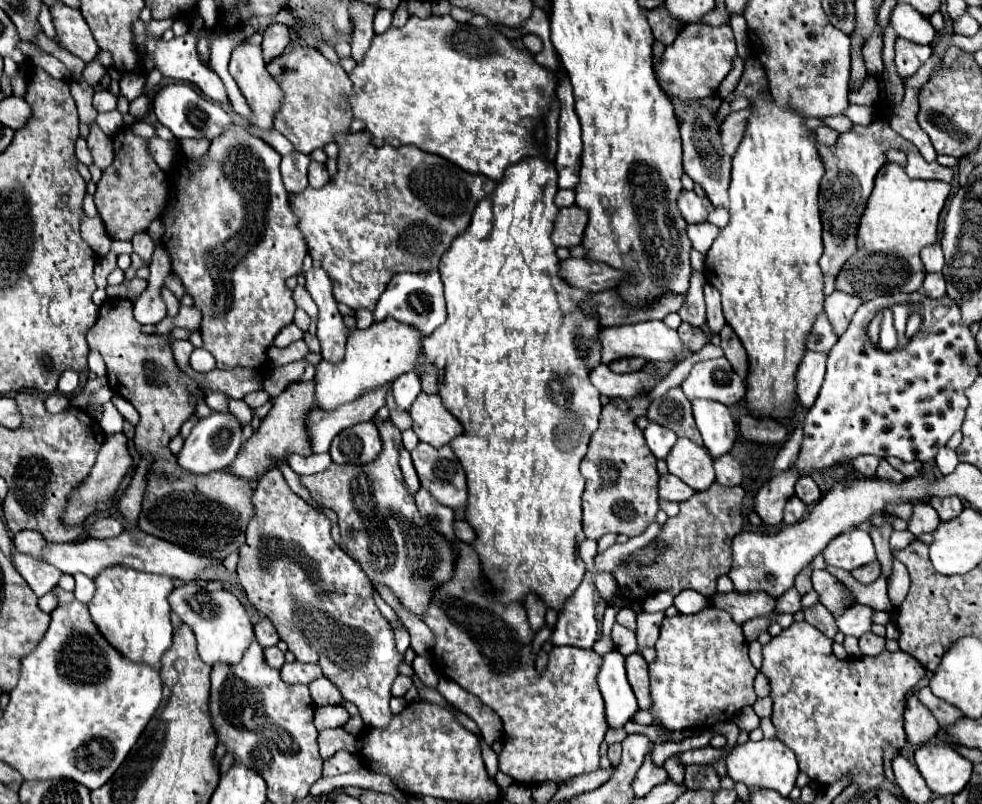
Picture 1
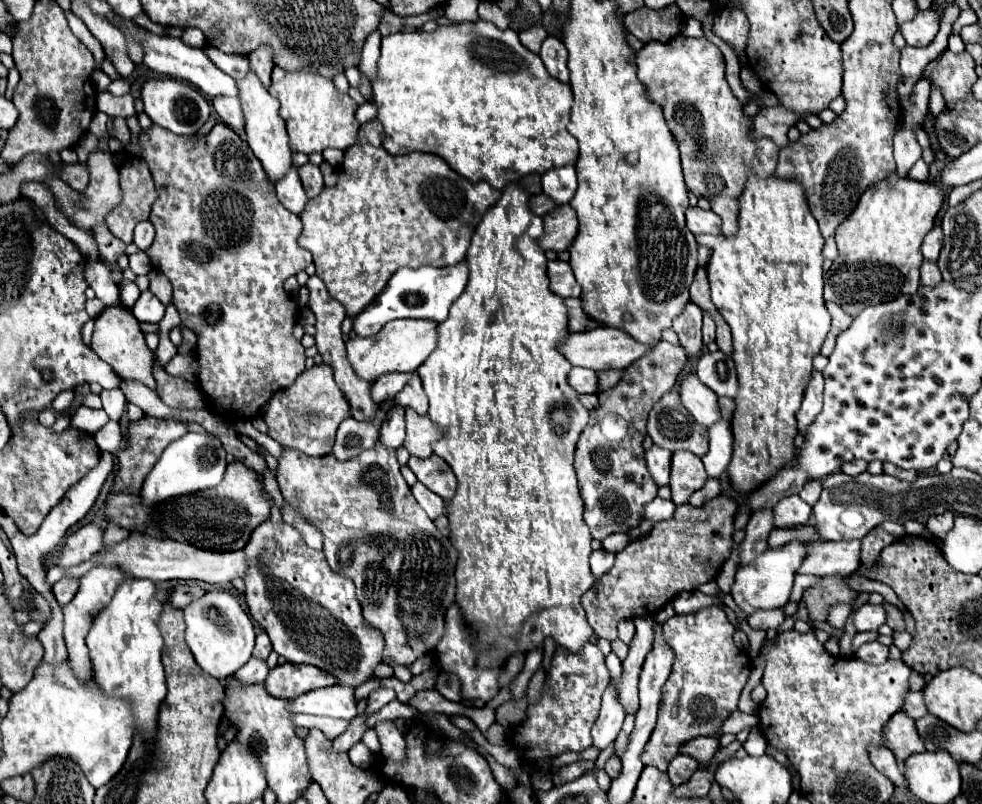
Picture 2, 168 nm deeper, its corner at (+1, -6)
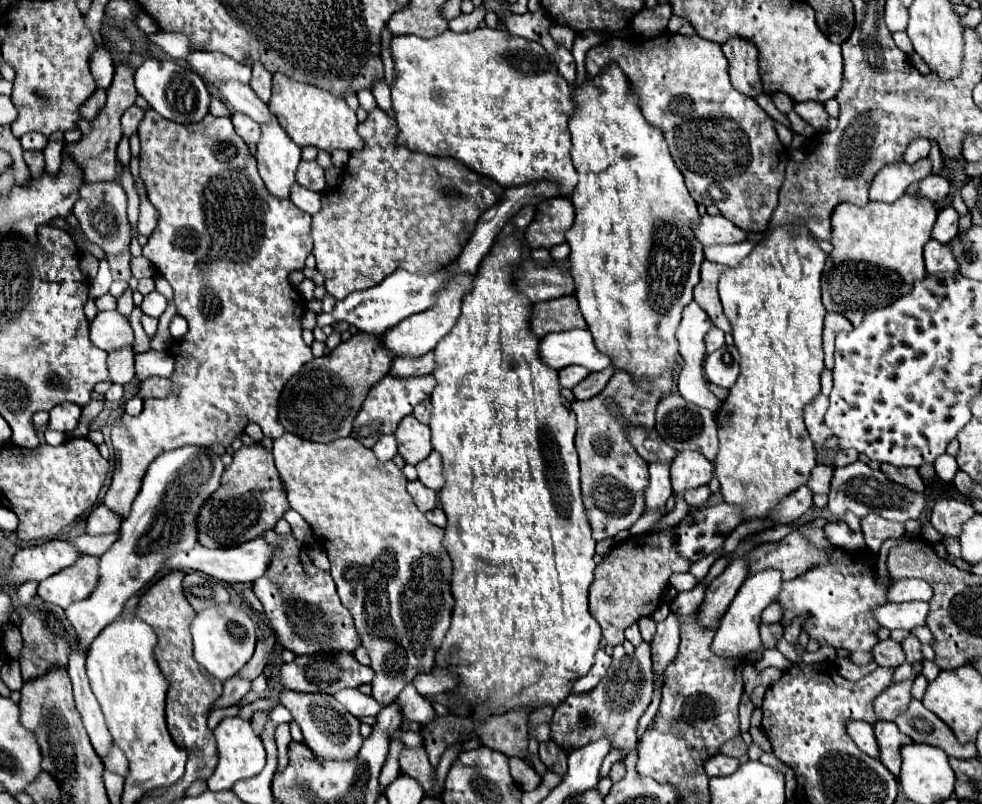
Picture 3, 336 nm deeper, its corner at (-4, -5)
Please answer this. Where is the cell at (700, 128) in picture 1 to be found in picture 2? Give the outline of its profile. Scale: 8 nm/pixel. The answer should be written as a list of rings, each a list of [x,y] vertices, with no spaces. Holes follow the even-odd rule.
[[[673,36],[669,42],[647,42],[633,58],[637,66],[637,76],[645,86],[647,98],[663,108],[665,122],[679,146],[681,166],[685,174],[687,190],[697,194],[699,198],[707,198],[711,210],[723,220],[723,234],[733,236],[737,232],[737,216],[739,216],[739,196],[747,182],[747,172],[755,168],[755,173],[762,178],[769,178],[777,166],[779,148],[769,138],[753,138],[753,120],[743,114],[741,102],[733,96],[727,80],[725,80],[725,60],[721,50],[709,40],[697,40],[687,36]]]

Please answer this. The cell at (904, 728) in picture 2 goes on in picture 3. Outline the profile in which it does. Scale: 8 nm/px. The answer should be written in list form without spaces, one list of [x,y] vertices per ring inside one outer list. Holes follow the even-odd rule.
[[[878,721],[874,725],[874,733],[880,745],[880,761],[888,767],[890,773],[898,777],[900,765],[902,765],[900,747],[906,743],[914,743],[914,741],[908,735],[902,735],[902,731],[898,731],[898,725],[892,721]]]

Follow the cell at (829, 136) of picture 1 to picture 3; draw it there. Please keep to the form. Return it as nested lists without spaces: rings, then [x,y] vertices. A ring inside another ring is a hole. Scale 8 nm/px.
[[[796,103],[794,111],[806,123],[810,123],[818,133],[826,131],[826,127],[828,127],[828,113],[826,113],[826,109],[824,109],[822,103]]]

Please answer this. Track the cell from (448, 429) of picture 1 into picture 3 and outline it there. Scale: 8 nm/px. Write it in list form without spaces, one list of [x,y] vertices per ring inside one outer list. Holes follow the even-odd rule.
[[[406,415],[394,435],[398,439],[398,453],[410,465],[416,465],[418,461],[426,459],[426,455],[430,455],[432,451],[430,427],[424,423],[418,423],[414,415]]]

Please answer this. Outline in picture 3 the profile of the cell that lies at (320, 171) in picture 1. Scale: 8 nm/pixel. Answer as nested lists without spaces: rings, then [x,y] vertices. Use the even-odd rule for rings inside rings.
[[[302,161],[296,171],[296,181],[310,191],[324,191],[324,169],[316,161]]]

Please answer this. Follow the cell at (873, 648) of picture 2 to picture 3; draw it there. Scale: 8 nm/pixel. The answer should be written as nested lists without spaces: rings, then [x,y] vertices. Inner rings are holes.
[[[886,639],[886,641],[878,641],[872,649],[874,661],[882,667],[898,667],[904,663],[904,651],[900,647],[900,643]]]

